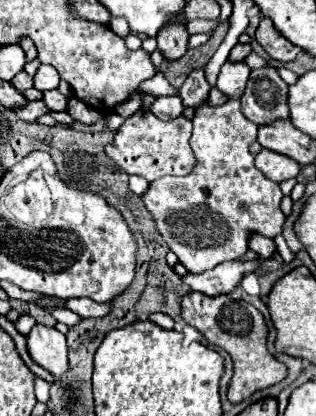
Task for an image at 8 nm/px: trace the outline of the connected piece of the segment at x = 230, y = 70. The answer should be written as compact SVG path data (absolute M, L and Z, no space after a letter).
M226 61L220 69L216 89L220 89L228 99L240 99L248 75L250 75L250 69L244 63Z

